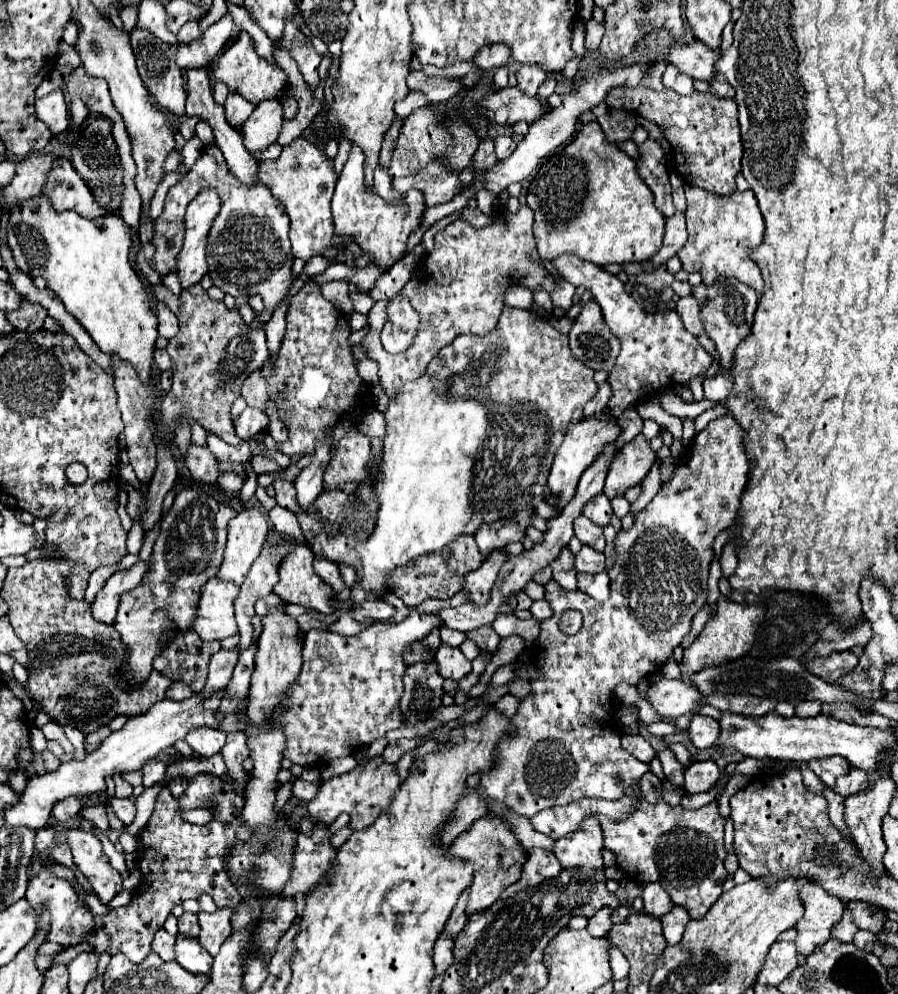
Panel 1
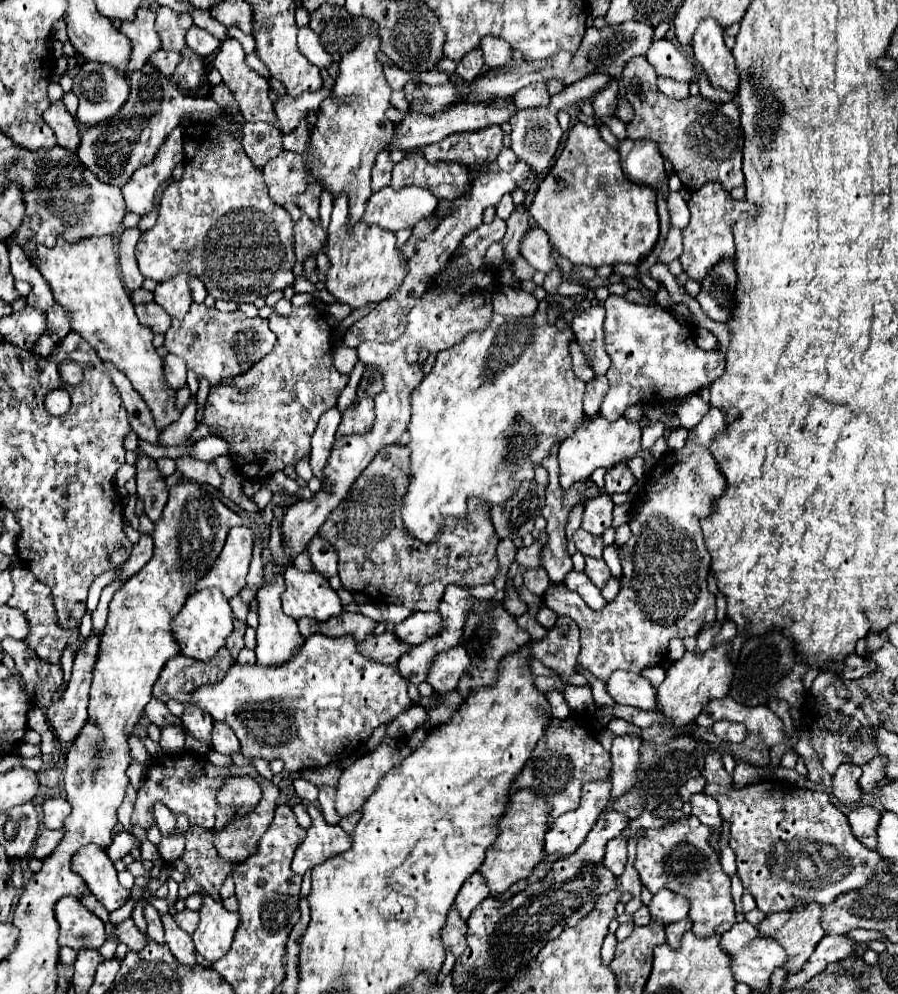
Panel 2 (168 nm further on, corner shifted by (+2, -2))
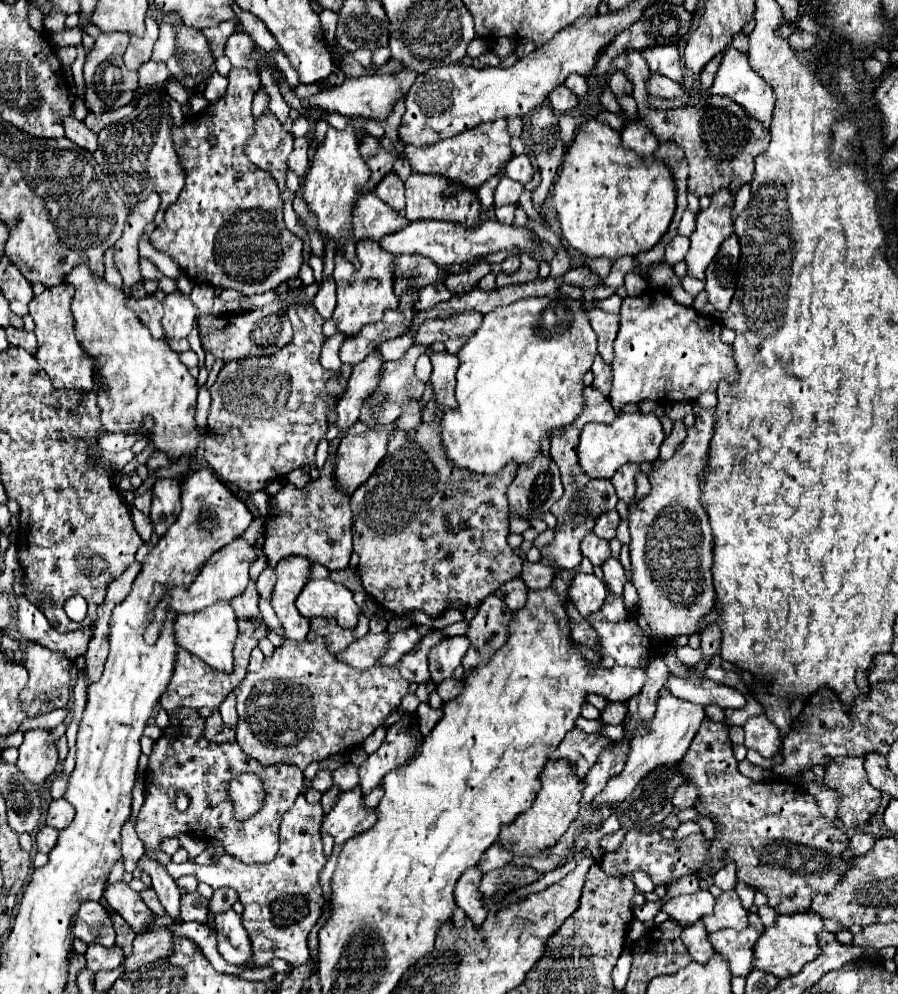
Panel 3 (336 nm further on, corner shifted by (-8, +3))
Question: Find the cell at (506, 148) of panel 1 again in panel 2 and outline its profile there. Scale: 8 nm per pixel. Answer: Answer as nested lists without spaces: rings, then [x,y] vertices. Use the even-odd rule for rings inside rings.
[[[503,149],[499,153],[499,157],[497,157],[497,165],[499,165],[501,171],[511,171],[515,163],[517,163],[517,157],[515,157],[515,153],[511,149]]]

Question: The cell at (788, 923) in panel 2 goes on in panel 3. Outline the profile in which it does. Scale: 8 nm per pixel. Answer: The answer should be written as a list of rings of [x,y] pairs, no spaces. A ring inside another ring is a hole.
[[[803,912],[803,914],[793,914],[793,916],[777,916],[775,924],[771,928],[765,928],[761,938],[755,944],[755,968],[775,974],[777,978],[787,978],[801,968],[815,960],[821,952],[819,944],[819,932],[825,930],[825,922],[819,914],[815,912]]]

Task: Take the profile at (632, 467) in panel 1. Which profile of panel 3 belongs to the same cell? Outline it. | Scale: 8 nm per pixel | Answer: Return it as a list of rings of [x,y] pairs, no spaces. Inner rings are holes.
[[[623,464],[623,468],[619,468],[619,470],[615,472],[615,476],[611,478],[611,482],[613,482],[615,490],[617,490],[617,496],[619,496],[621,500],[625,500],[627,504],[629,504],[629,502],[633,500],[633,496],[635,496],[635,488],[637,488],[635,476],[637,476],[639,472],[641,472],[641,470],[639,470],[637,464]]]

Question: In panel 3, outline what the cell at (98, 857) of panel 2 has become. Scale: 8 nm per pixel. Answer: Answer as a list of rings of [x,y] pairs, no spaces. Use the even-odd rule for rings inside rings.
[[[121,880],[115,884],[107,884],[103,896],[109,902],[109,906],[115,912],[119,912],[135,932],[147,928],[147,924],[151,922],[151,916],[153,916],[151,910],[143,904],[139,892],[131,890],[127,882]]]

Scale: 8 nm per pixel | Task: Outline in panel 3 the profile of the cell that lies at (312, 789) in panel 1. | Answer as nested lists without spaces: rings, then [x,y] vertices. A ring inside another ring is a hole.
[[[319,770],[317,774],[315,774],[315,778],[311,780],[311,788],[315,788],[315,790],[319,790],[319,792],[325,792],[327,788],[331,788],[331,772],[329,770]]]

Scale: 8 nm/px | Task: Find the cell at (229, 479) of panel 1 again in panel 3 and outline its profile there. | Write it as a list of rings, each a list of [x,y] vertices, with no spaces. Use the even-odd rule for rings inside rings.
[[[155,452],[149,460],[147,460],[147,468],[149,470],[157,470],[157,468],[167,468],[171,464],[171,458],[165,452]]]

